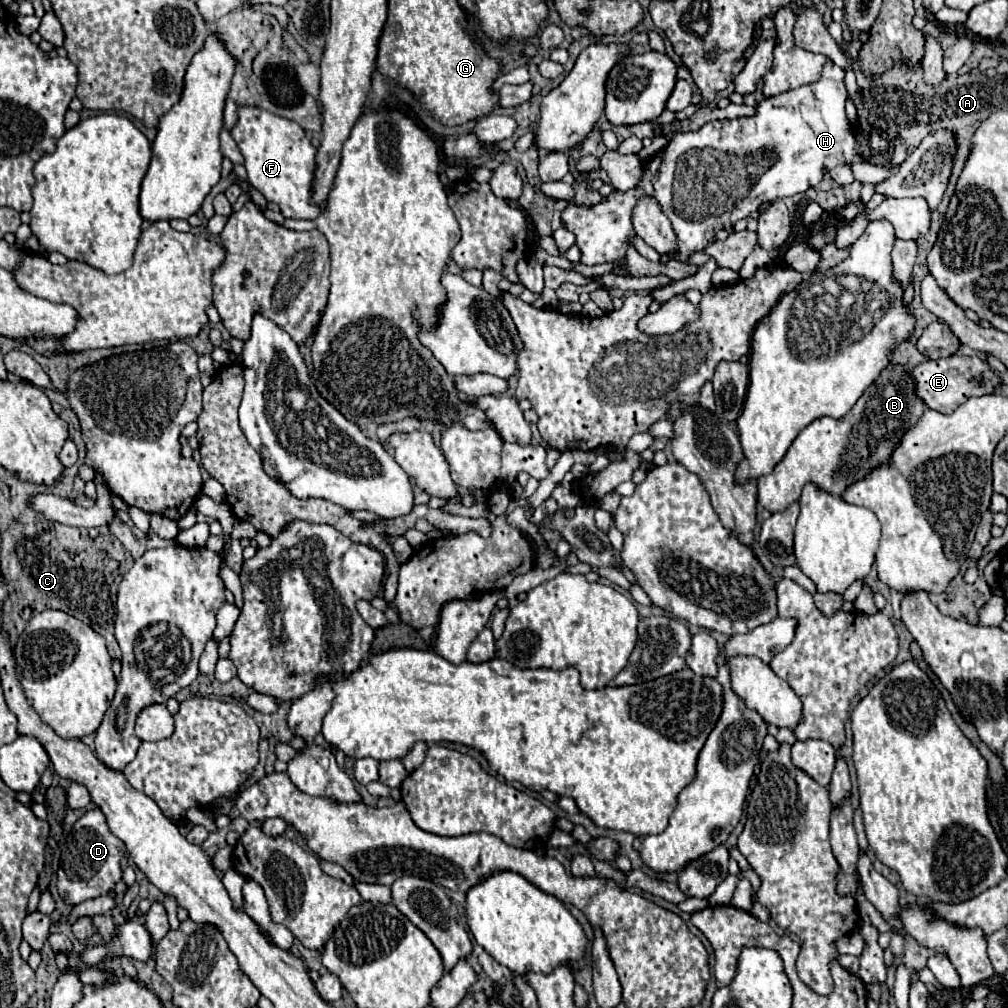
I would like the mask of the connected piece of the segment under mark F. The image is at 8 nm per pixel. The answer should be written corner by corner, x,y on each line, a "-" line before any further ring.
239,107
239,121
231,135
245,157
249,183
261,191
267,201
277,203
285,217
315,219
321,213
321,207
311,203
317,149
305,137
301,125
257,107

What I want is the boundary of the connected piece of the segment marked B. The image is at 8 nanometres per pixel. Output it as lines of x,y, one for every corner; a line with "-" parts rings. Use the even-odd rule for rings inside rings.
891,363
867,387
845,417
819,417
795,437
775,469
757,479
759,503
771,513
785,511
791,503
799,501
801,489
809,481
819,485
823,491
841,497
851,483
867,477
875,467
891,465
891,451
899,447
899,439
903,439
903,435
915,427
923,411
927,411
927,405
915,395
915,379
911,379
905,365

